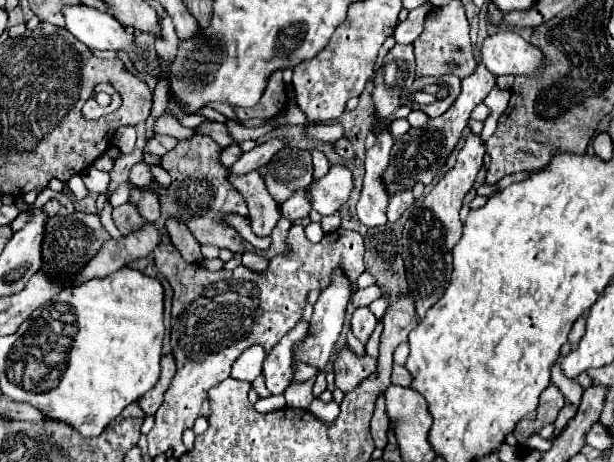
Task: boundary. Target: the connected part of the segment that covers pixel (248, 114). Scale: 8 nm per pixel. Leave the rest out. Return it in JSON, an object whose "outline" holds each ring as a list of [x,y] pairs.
{"outline":[[[278,69],[276,73],[272,73],[272,77],[268,77],[268,85],[264,89],[264,97],[258,101],[258,105],[254,105],[252,109],[234,109],[236,117],[240,123],[260,117],[260,119],[274,119],[276,115],[282,113],[282,105],[286,103],[286,89],[284,89],[284,81],[282,81],[282,71]]]}

